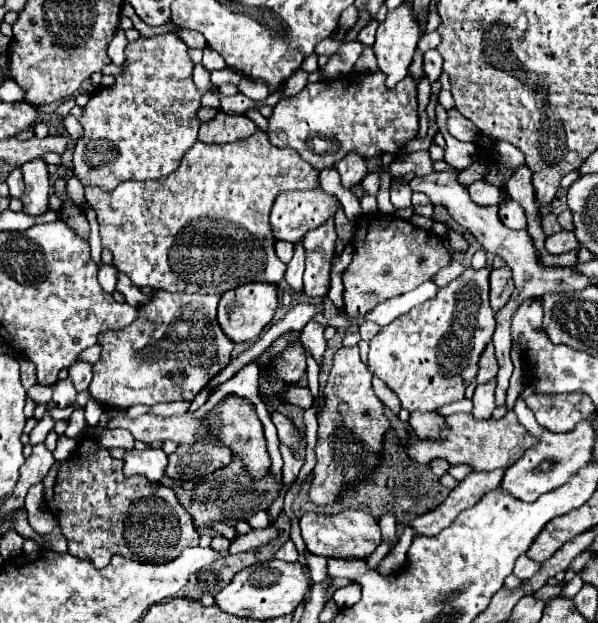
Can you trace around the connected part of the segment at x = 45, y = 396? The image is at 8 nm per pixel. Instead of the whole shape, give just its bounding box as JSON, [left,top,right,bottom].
[27,384,55,404]

